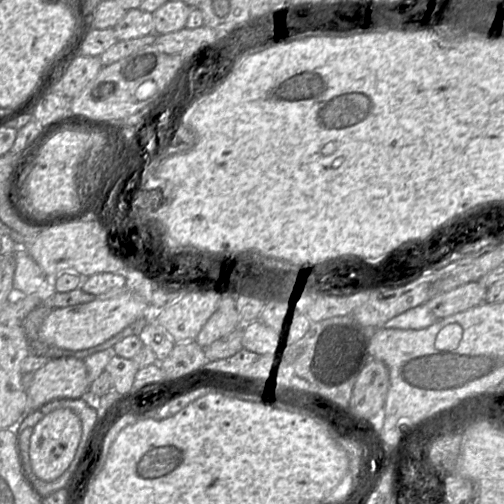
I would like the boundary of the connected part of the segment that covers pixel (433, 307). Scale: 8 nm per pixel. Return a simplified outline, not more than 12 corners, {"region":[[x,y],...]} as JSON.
{"region":[[473,281],[425,303],[443,319],[484,302],[486,287]]}

